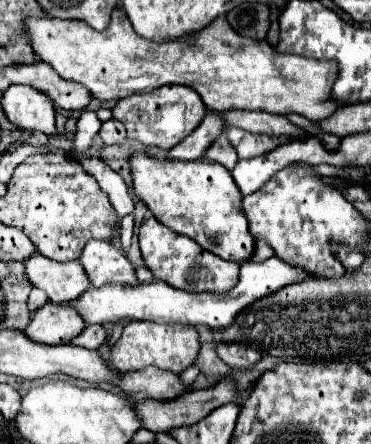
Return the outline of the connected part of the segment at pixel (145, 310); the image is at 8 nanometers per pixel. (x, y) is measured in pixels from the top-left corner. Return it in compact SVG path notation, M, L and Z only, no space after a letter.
M271 256L265 262L243 262L239 284L225 294L185 292L185 290L175 290L169 284L163 284L161 280L155 280L151 284L137 284L131 288L127 286L103 286L99 290L91 288L79 300L71 302L71 306L79 310L79 314L87 324L115 324L123 318L133 318L133 320L151 320L159 324L179 322L179 324L193 324L193 326L227 328L235 320L235 316L255 300L275 292L277 288L301 282L303 278L309 278L307 270L291 266L277 256Z

